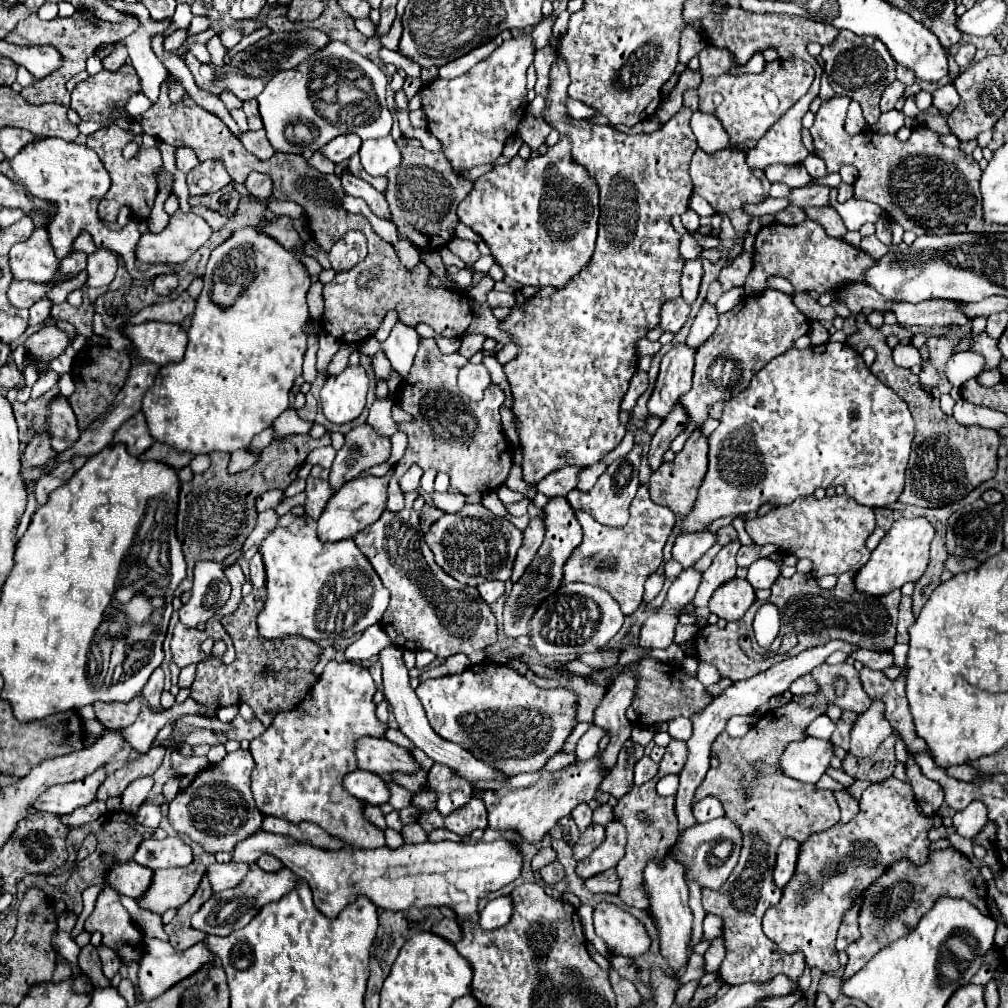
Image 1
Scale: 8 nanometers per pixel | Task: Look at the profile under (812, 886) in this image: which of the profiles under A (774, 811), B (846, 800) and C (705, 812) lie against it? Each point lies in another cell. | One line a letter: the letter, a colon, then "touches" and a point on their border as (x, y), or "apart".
A: touches (774, 941)
B: touches (853, 816)
C: apart

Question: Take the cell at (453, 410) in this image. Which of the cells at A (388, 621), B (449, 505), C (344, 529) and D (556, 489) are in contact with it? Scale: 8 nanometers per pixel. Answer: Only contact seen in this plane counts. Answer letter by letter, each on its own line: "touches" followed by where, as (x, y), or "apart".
A: touches (394, 511)
B: touches (458, 492)
C: touches (387, 489)
D: apart

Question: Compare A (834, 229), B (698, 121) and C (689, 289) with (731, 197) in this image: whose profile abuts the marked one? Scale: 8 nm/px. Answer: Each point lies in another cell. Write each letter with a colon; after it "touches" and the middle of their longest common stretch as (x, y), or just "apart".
A: apart
B: touches (715, 151)
C: apart

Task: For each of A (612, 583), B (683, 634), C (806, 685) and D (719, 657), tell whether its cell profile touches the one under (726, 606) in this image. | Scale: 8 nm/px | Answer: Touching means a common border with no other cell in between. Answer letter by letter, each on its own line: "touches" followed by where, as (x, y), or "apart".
A: apart
B: apart
C: apart
D: touches (745, 613)

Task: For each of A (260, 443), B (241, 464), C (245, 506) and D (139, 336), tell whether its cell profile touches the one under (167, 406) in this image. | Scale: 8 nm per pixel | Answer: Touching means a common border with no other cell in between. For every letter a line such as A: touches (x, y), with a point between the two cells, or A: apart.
A: touches (255, 435)
B: touches (238, 450)
C: touches (220, 452)
D: touches (183, 354)

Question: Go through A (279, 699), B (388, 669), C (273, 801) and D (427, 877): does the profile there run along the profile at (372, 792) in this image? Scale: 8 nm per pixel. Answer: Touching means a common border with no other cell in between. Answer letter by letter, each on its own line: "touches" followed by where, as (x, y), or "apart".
A: apart
B: apart
C: touches (345, 786)
D: apart

